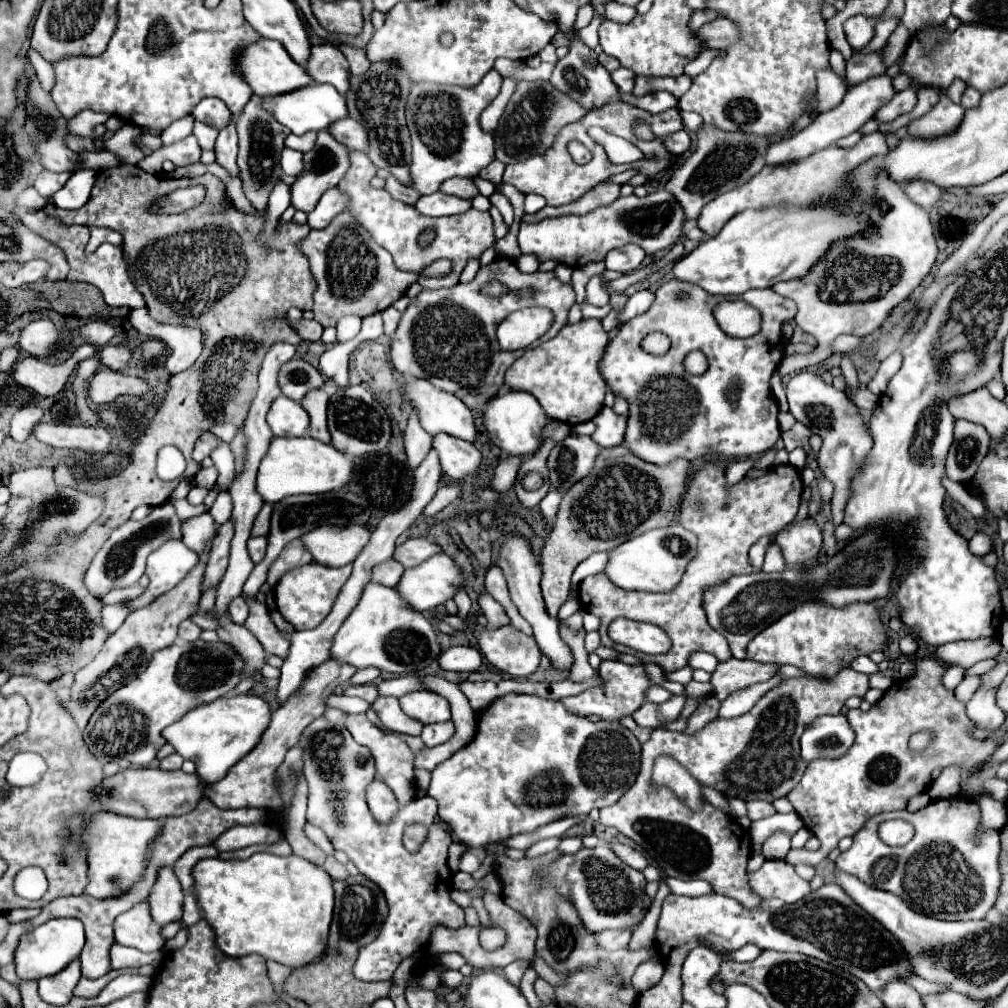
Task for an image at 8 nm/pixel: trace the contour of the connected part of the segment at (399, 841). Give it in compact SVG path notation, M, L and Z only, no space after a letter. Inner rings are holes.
M319 716L317 720L313 720L313 722L311 722L311 724L303 730L303 734L301 734L301 748L303 748L303 762L305 762L303 774L305 774L305 778L307 778L307 782L309 782L309 808L307 808L307 820L309 820L313 826L321 828L321 830L327 834L327 838L331 840L331 844L333 844L337 850L343 850L343 852L349 856L349 860L351 860L351 862L355 862L357 870L359 870L363 876L371 878L375 884L383 886L383 892L387 894L389 916L387 916L387 920L385 920L385 924L383 924L383 928L381 928L379 936L377 936L371 944L363 946L363 950L359 950L359 958L357 958L357 962L355 962L355 966L353 966L353 974L355 974L355 978L357 978L357 980L365 980L365 982L385 982L385 980L391 980L391 976L393 976L395 968L399 966L399 962L401 962L403 958L407 958L407 954L413 954L415 950L423 950L423 946L427 946L427 940L429 940L429 934L431 934L433 926L437 926L437 924L445 924L445 926L449 926L449 928L461 928L461 926L465 926L465 912L463 912L463 908L461 908L461 906L457 906L457 904L449 898L449 892L451 892L451 886L453 886L453 884L451 884L451 870L447 868L447 848L449 848L449 844L453 842L453 838L451 838L451 834L449 834L445 828L441 828L441 824L439 824L439 822L435 824L435 816L437 816L437 802L435 802L431 796L415 798L413 802L409 802L409 804L405 806L405 814L401 814L401 812L399 812L399 814L395 814L395 818L393 818L387 826L379 824L379 822L371 816L371 812L369 812L369 808L367 808L367 802L365 802L365 790L367 790L367 786L369 786L371 778L375 778L375 762L373 762L373 758L371 758L371 752L369 752L365 746L357 744L357 742L353 740L353 736L351 736L345 728L335 726L335 724L327 722L327 718ZM325 730L343 730L343 742L337 746L337 764L335 764L335 768L337 768L337 778L333 778L331 774L323 772L323 768L319 766L319 762L315 760L313 750L311 750L311 742L313 742L313 738L315 738L315 736L317 736L317 738L319 738L319 736L323 736L323 738L337 738L337 736L335 736L337 732L325 732ZM411 820L421 820L425 826L429 826L429 840L427 840L427 844L423 844L423 846L421 846L421 850L419 850L417 854L409 854L409 852L403 848L403 828L405 828L405 826L407 826L407 822L411 822Z

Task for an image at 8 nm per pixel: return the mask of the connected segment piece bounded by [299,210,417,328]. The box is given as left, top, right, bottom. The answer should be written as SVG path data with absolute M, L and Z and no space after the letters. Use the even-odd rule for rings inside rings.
M347 210L337 214L327 228L311 230L307 238L301 240L299 248L309 258L309 268L317 282L313 292L313 314L325 328L335 326L337 320L347 314L365 318L385 310L417 282L415 274L405 274L395 268L391 254L379 246Z

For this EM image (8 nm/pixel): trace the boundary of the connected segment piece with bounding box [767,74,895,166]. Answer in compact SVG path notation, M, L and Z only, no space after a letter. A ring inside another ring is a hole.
M885 74L883 76L877 76L877 78L871 78L859 86L851 86L845 94L845 98L841 100L841 104L837 104L835 108L823 112L823 114L817 114L817 118L801 132L797 132L795 136L787 138L787 140L781 140L781 142L775 142L773 146L769 146L767 150L767 164L771 166L783 166L787 162L799 162L831 144L835 144L839 138L843 136L849 136L853 132L857 132L873 114L879 106L887 104L891 98L893 98L895 90L891 86L891 78L887 78Z

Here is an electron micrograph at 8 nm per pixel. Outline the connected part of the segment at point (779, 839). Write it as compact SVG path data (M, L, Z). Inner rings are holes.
M777 832L763 844L761 854L765 858L785 858L789 848L791 848L791 836L785 832Z

